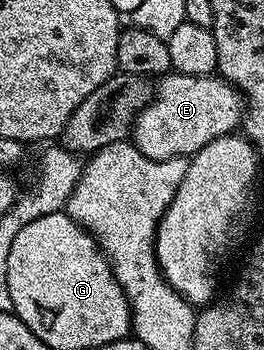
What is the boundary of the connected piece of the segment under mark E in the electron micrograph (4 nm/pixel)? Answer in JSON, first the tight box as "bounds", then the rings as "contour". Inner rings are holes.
{"bounds":[133,72,244,160],"contour":[[[174,72],[166,73],[154,83],[150,104],[135,118],[133,145],[147,158],[153,160],[187,158],[205,148],[205,144],[226,134],[236,133],[240,129],[244,113],[243,95],[231,83],[223,81],[222,77],[206,74],[194,78]]]}

